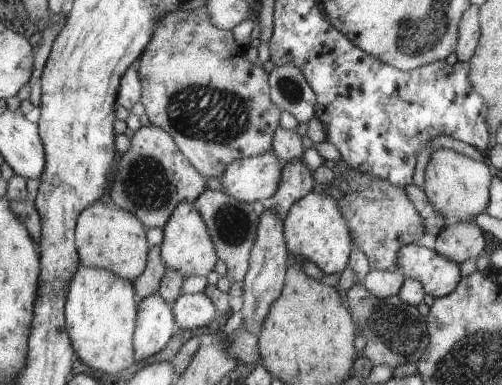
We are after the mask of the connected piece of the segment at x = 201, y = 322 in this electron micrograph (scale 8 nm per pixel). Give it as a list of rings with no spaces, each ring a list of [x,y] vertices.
[[[204,292],[179,296],[172,307],[182,329],[206,326],[218,315],[214,303]]]

